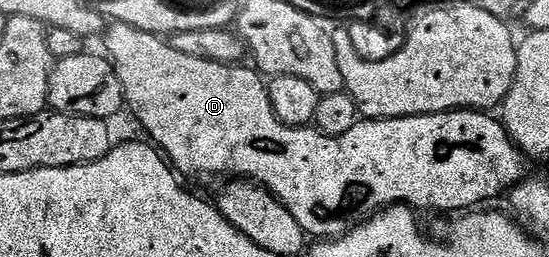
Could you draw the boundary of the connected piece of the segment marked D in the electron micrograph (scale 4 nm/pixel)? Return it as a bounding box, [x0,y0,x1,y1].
[106,22,529,240]

